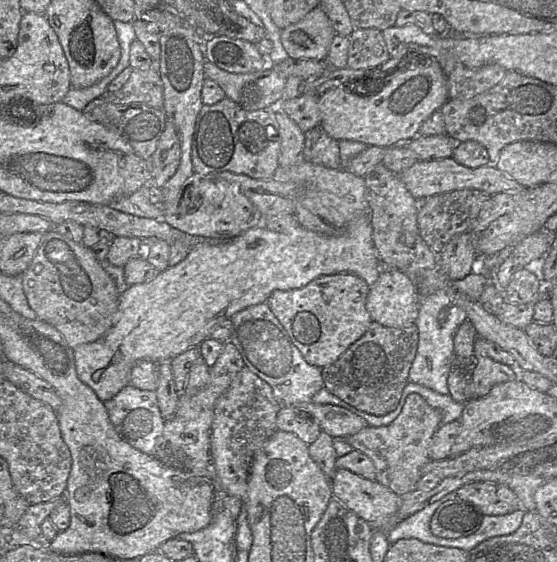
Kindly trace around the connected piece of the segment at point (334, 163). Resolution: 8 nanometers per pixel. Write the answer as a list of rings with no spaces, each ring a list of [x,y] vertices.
[[[317,126],[305,132],[302,159],[331,169],[341,168],[339,142]]]

